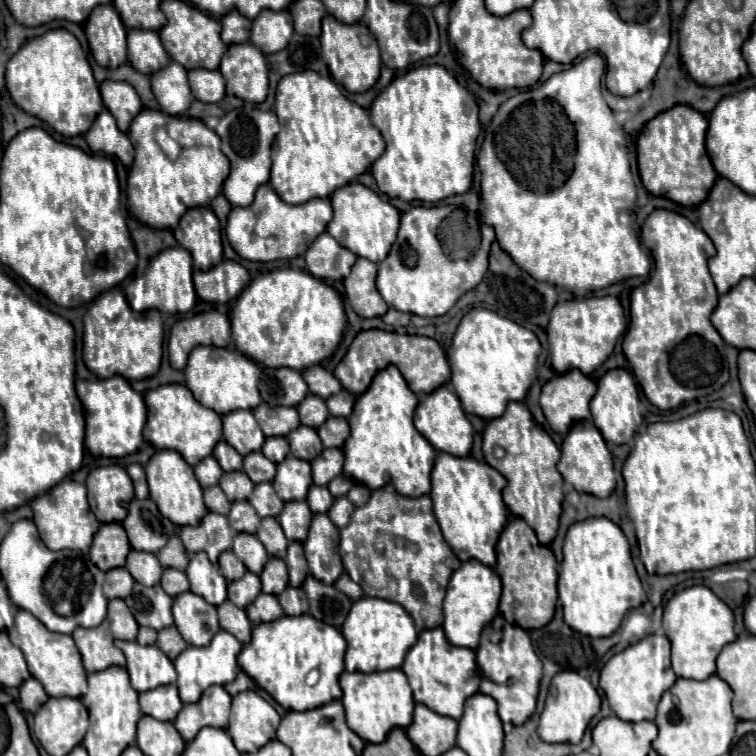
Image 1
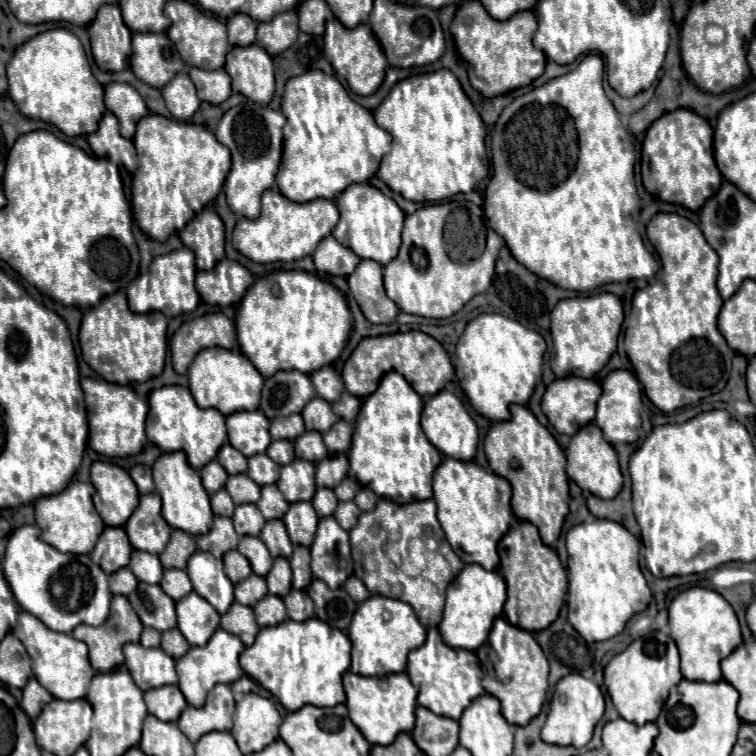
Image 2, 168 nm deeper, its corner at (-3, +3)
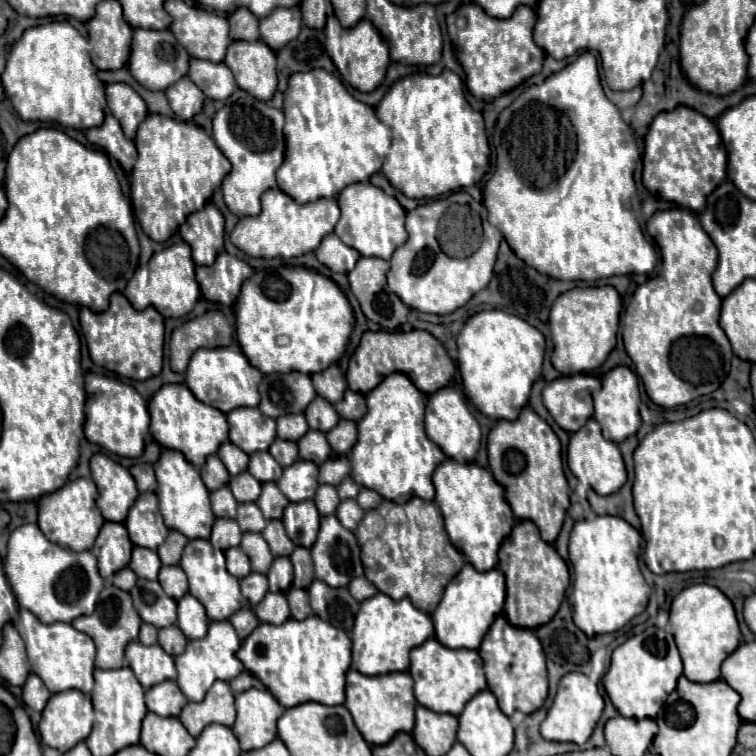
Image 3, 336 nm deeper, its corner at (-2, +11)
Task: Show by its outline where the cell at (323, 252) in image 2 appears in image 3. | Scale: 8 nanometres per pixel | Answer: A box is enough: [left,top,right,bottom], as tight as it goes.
[315,233,359,273]

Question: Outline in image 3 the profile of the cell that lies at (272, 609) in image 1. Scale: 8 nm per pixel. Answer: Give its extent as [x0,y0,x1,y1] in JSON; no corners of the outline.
[255,593,289,625]

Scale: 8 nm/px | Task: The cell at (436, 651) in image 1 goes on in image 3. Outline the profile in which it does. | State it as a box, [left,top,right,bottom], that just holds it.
[409,639,487,715]

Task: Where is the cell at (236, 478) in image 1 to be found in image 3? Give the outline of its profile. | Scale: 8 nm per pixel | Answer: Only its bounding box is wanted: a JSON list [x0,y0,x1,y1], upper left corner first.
[229,471,261,503]

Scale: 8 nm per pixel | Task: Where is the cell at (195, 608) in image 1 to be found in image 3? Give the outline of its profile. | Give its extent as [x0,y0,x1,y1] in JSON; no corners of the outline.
[177,593,209,639]

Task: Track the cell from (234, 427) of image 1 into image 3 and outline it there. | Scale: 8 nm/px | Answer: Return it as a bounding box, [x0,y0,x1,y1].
[227,409,275,453]

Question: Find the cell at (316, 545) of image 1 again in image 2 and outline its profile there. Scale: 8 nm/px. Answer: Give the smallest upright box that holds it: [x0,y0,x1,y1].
[310,517,354,589]

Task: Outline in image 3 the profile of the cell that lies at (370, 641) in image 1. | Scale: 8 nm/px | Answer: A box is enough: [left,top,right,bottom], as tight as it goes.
[351,593,433,675]

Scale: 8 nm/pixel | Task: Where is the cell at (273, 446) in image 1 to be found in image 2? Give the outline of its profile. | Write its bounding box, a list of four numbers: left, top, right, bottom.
[266,441,294,465]

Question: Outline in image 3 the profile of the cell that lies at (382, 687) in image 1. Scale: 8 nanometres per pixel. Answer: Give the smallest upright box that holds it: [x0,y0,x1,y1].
[345,669,415,745]

